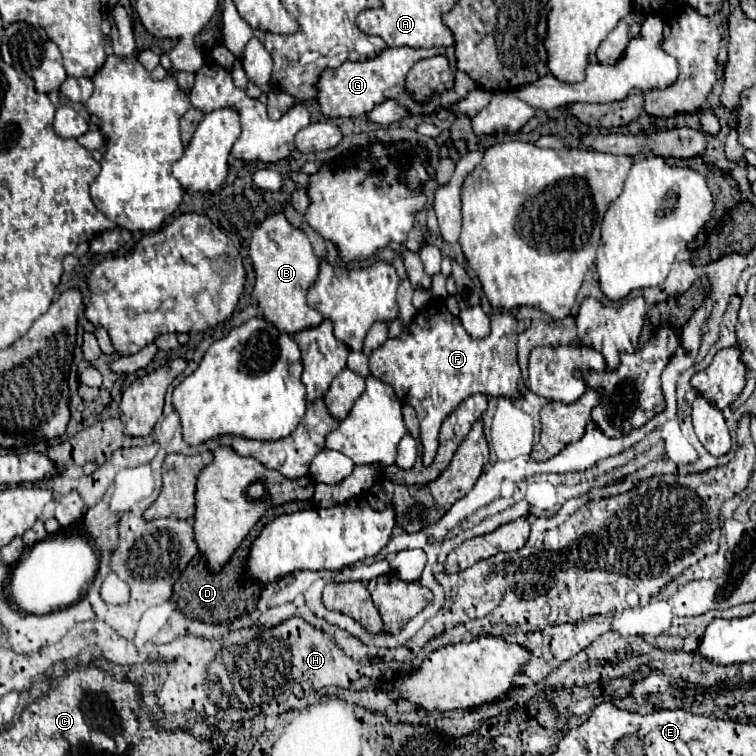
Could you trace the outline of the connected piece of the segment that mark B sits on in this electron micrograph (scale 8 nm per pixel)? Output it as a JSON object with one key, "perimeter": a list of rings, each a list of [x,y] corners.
{"perimeter":[[[276,213],[266,217],[256,227],[256,231],[252,233],[248,253],[256,271],[256,283],[252,295],[258,301],[264,319],[272,323],[280,333],[288,335],[318,327],[322,323],[322,315],[310,309],[306,303],[306,293],[310,285],[316,281],[320,267],[308,237],[300,229],[292,227],[282,213]]]}

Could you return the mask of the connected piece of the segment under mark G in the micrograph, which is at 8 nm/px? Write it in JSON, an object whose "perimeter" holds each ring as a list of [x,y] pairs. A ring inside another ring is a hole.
{"perimeter":[[[386,47],[378,57],[362,61],[362,63],[352,63],[346,61],[344,65],[336,69],[326,69],[322,71],[320,79],[316,81],[316,101],[320,105],[320,111],[324,117],[358,117],[364,113],[370,113],[378,103],[382,103],[386,97],[392,97],[400,101],[404,107],[408,107],[416,115],[432,115],[436,113],[438,107],[446,107],[468,95],[472,89],[476,89],[476,83],[462,71],[456,69],[456,59],[454,59],[454,47],[432,47],[432,49],[412,49],[412,47]],[[434,55],[444,55],[450,61],[450,69],[454,71],[454,87],[442,93],[434,93],[428,97],[426,105],[420,107],[412,101],[412,95],[406,95],[406,75],[412,69],[412,65],[420,59],[428,59]]]}

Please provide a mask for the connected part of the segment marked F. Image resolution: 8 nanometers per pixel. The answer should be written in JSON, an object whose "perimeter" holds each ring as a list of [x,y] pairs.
{"perimeter":[[[434,299],[428,305],[424,305],[418,315],[412,321],[412,327],[402,331],[400,337],[388,339],[382,347],[370,353],[370,371],[380,381],[386,381],[392,385],[396,397],[402,403],[408,403],[416,409],[418,421],[420,421],[420,441],[422,441],[422,463],[428,467],[436,455],[438,449],[438,431],[442,421],[470,395],[482,393],[486,397],[518,397],[518,379],[520,379],[520,367],[516,361],[516,339],[518,339],[518,321],[514,315],[496,311],[490,315],[492,321],[492,333],[486,339],[472,339],[458,317],[450,315],[446,311],[444,301]]]}

